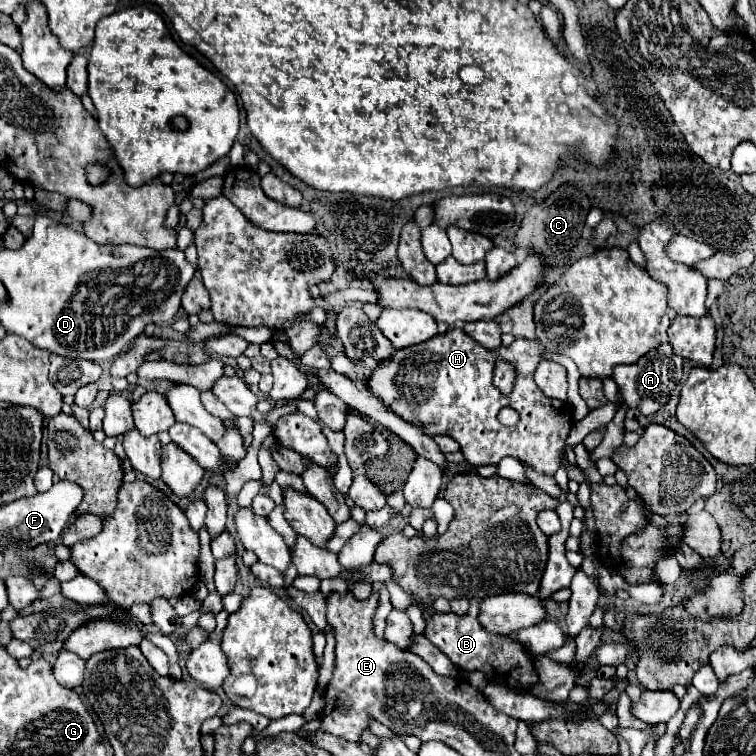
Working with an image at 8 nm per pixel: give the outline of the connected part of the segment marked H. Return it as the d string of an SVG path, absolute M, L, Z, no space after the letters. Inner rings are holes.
M453 329L447 331L445 335L437 335L431 341L425 341L423 345L413 345L411 349L399 349L395 351L395 357L391 361L383 361L379 369L369 379L369 389L375 391L401 419L407 423L413 423L421 427L427 435L449 435L461 445L461 453L471 465L497 465L503 457L515 457L523 465L529 465L541 475L555 475L561 465L567 467L569 479L583 483L585 475L577 465L569 465L569 461L563 455L563 447L567 443L573 417L571 417L571 405L567 401L551 401L541 393L541 389L533 381L533 371L535 365L541 361L541 345L539 341L529 341L529 339L515 339L509 345L509 355L507 361L517 365L517 381L515 387L509 395L501 395L495 385L491 383L493 379L493 365L499 355L491 355L489 349L483 345L475 343L471 337L463 333L463 329ZM429 371L437 371L437 377L433 381L433 391L429 395ZM501 407L513 407L519 413L519 425L515 427L505 427L497 421L497 413Z

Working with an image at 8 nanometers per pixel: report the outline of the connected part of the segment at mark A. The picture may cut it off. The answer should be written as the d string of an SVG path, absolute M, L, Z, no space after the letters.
M663 343L657 349L651 349L645 357L641 357L633 365L617 365L613 369L611 377L617 383L617 387L623 395L623 403L627 407L639 409L641 415L651 415L651 413L655 413L655 411L659 411L667 405L667 401L671 399L675 387L681 383L683 359L673 353L669 343Z

